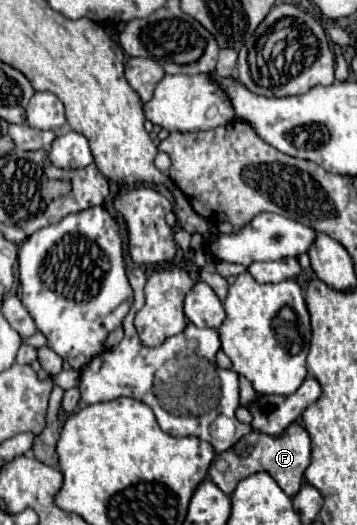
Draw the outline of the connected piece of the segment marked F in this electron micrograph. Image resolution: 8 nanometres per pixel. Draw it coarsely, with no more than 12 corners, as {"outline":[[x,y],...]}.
{"outline":[[300,424],[250,432],[218,454],[208,476],[222,492],[264,470],[292,498],[310,464]]}

